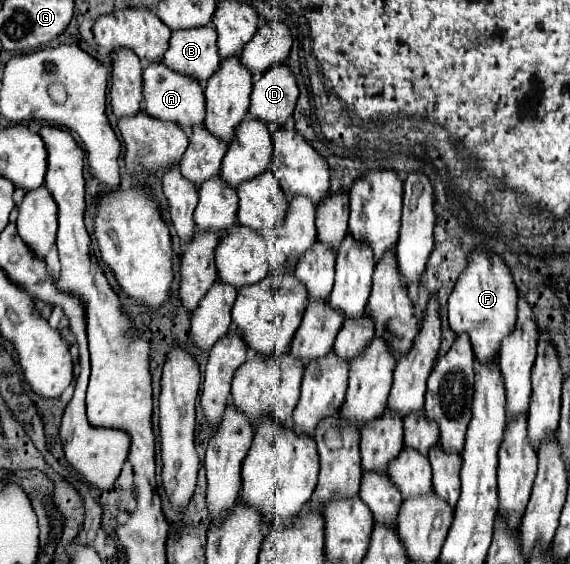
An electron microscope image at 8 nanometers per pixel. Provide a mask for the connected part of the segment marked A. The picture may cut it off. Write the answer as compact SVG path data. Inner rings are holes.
M152 63L144 67L144 109L150 117L160 119L160 121L170 121L176 123L182 131L190 133L196 125L204 123L206 117L206 105L204 105L204 89L198 85L198 81L174 73L166 69L162 63Z

